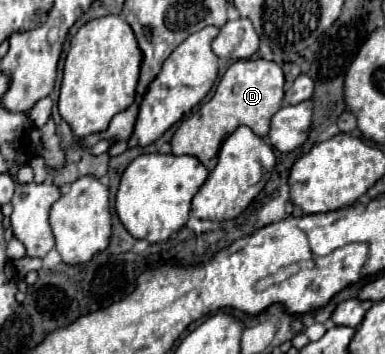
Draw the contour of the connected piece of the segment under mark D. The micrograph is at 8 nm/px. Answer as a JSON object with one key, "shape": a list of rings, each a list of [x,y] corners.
{"shape":[[[247,59],[235,61],[219,81],[219,87],[211,101],[201,105],[199,115],[187,117],[171,139],[171,147],[175,155],[191,155],[197,157],[209,171],[217,165],[217,153],[221,143],[241,125],[253,129],[255,135],[265,137],[269,133],[271,117],[283,105],[283,69],[265,59]]]}

